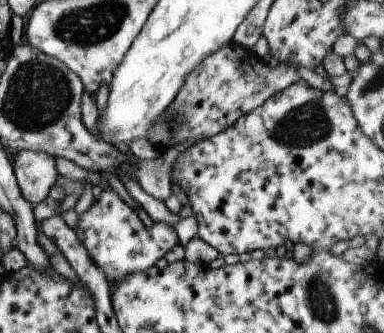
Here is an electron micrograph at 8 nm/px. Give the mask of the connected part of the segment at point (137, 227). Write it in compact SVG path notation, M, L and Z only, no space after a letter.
M103 192L83 214L79 214L73 230L88 258L104 275L111 294L113 285L121 283L133 272L153 267L159 258L179 244L171 225L153 220L151 226L145 228L136 212L119 196L103 196Z

